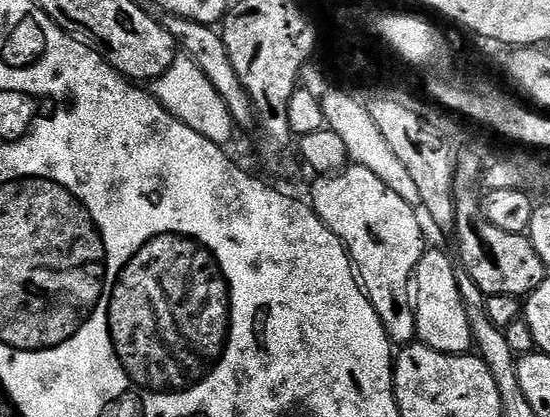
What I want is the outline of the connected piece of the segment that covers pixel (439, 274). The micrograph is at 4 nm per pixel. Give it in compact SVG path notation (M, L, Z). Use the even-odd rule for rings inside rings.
M428 248L417 263L413 278L413 304L415 306L415 331L418 340L433 351L470 354L471 317L463 302L464 290L460 286L456 262L439 249Z

